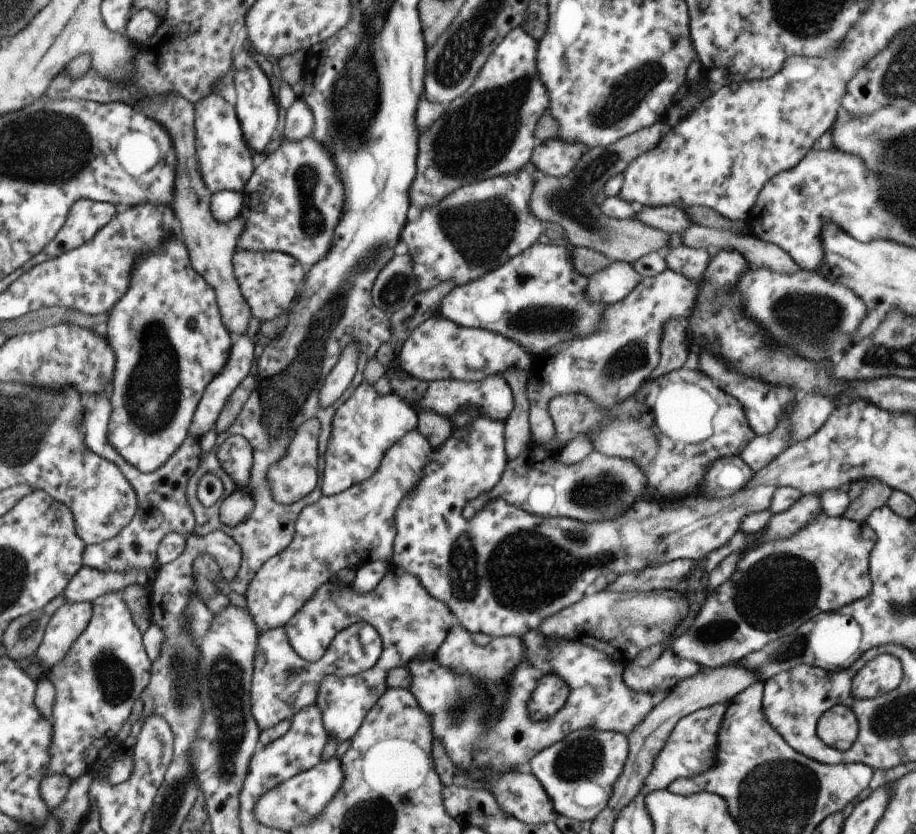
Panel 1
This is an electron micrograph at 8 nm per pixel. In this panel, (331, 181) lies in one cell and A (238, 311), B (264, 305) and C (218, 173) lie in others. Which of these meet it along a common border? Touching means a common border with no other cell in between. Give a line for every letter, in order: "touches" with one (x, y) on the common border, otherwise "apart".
A: touches (242, 230)
B: touches (276, 251)
C: touches (248, 177)

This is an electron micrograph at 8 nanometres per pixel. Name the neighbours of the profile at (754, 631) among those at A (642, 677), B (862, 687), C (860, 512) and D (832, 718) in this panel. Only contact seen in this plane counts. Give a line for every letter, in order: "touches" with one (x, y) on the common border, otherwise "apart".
A: touches (684, 658)
B: apart
C: touches (852, 520)
D: apart

